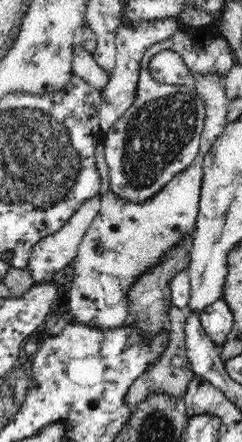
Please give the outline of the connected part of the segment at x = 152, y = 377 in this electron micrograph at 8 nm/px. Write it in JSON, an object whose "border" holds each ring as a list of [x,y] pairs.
{"border":[[[172,305],[168,310],[169,314],[166,317],[168,323],[168,335],[169,341],[163,355],[157,359],[157,362],[149,368],[140,378],[137,378],[127,394],[125,394],[125,403],[131,409],[140,401],[147,399],[147,394],[151,391],[166,392],[171,396],[184,396],[187,391],[187,386],[192,382],[194,378],[193,370],[191,370],[191,364],[187,359],[187,349],[185,349],[185,323],[187,318],[187,310],[180,309],[179,307]]]}

